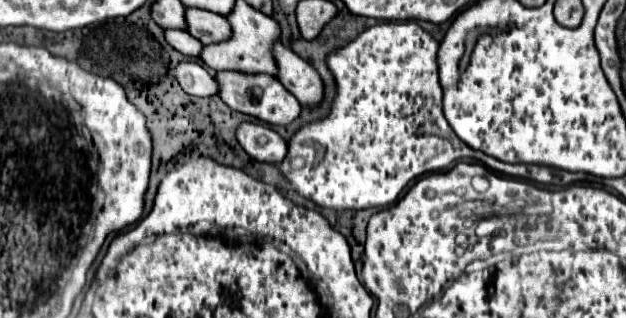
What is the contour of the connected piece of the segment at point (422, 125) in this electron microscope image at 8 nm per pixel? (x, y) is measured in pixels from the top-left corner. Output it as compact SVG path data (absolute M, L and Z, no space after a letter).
M383 22L359 32L353 42L327 54L325 62L335 80L335 98L331 104L331 112L329 116L313 120L301 126L297 132L293 132L293 136L287 142L287 156L281 164L277 164L281 176L291 182L299 196L335 212L385 208L399 198L401 190L409 184L409 180L419 178L427 172L445 170L451 162L459 158L473 158L495 172L533 180L539 184L569 186L579 182L579 176L571 176L571 172L547 166L505 164L483 152L467 148L467 144L463 144L455 136L455 132L451 132L451 126L443 116L443 88L439 84L437 52L439 42L417 22Z

